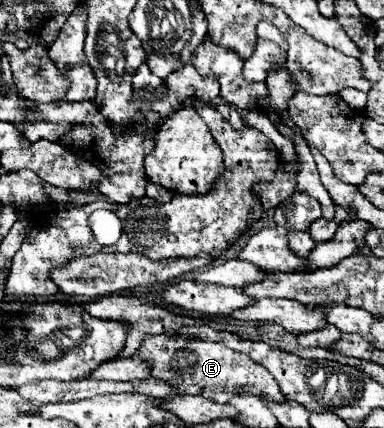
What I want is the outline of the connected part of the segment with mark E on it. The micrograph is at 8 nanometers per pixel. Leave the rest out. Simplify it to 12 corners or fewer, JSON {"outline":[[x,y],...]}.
{"outline":[[177,334],[137,354],[179,394],[285,398],[247,354]]}

